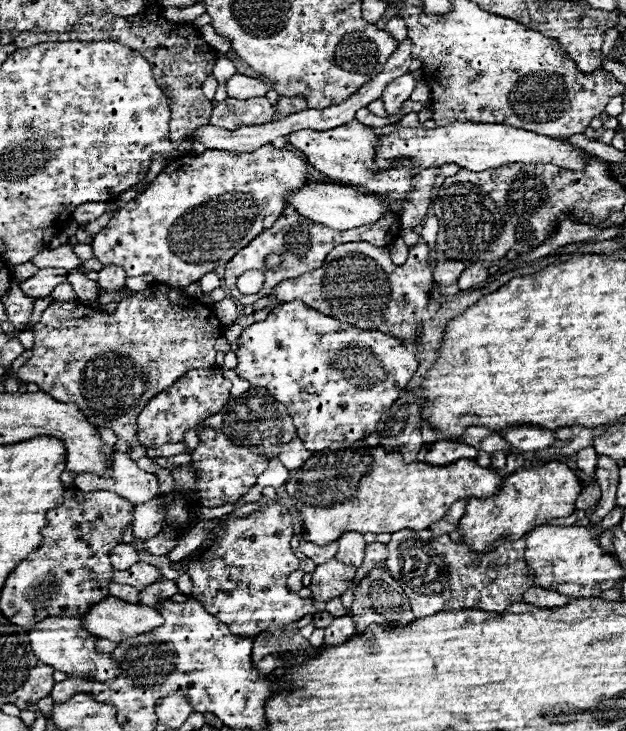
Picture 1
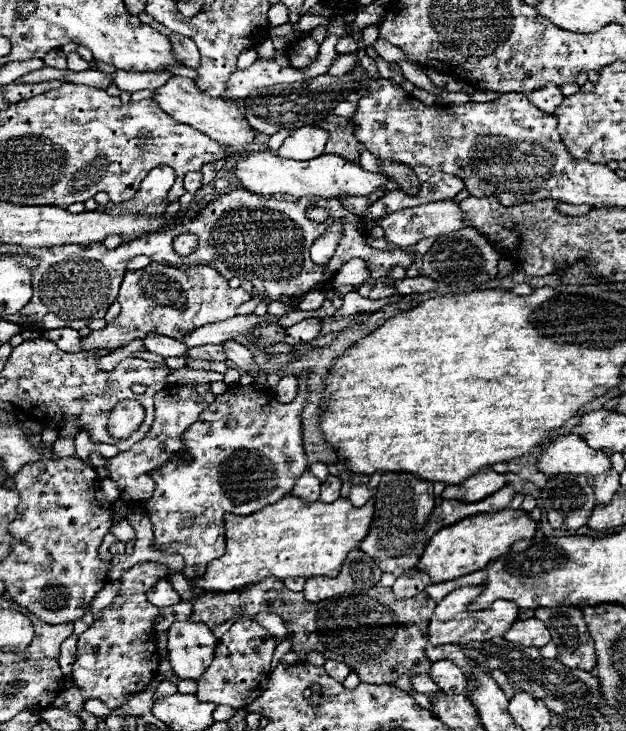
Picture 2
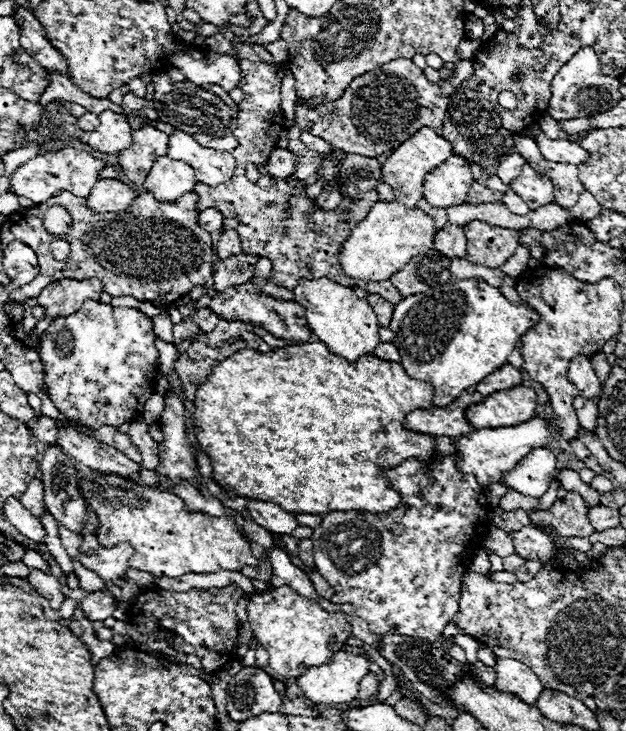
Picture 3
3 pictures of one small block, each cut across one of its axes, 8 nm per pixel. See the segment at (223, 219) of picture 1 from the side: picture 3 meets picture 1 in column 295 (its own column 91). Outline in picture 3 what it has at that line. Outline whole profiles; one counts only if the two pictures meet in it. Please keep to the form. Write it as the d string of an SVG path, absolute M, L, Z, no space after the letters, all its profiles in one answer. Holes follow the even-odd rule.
M64 148L64 150L56 150L56 152L48 152L48 154L38 154L32 160L28 160L26 164L22 164L10 176L10 188L18 196L24 196L24 198L32 200L34 204L46 202L58 190L68 190L68 192L72 192L72 194L76 194L80 198L88 198L92 186L100 180L100 170L104 170L106 166L108 166L106 160L94 158L86 150Z

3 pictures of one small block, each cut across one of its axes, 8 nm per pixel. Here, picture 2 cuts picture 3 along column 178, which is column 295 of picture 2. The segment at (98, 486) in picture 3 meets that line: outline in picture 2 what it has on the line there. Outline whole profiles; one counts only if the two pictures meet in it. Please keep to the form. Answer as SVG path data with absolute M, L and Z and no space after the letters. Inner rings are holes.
M284 496L282 500L248 516L226 514L226 552L206 566L206 572L194 580L194 586L204 588L206 592L232 592L258 584L270 576L336 576L348 552L360 546L368 534L372 514L372 500L362 508L354 508L346 498L338 498L332 504L312 502L304 506L300 498L294 496Z

